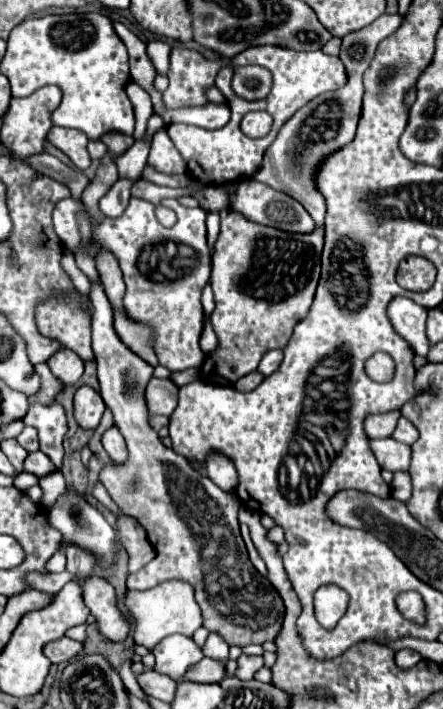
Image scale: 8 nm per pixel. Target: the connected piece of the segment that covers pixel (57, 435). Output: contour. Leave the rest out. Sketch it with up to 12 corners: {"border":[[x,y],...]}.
{"border":[[60,403],[32,405],[26,425],[38,429],[40,451],[62,469],[66,415]]}

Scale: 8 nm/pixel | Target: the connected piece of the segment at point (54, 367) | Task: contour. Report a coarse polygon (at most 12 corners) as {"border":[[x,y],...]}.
{"border":[[60,349],[48,361],[50,371],[73,385],[84,362],[72,350]]}

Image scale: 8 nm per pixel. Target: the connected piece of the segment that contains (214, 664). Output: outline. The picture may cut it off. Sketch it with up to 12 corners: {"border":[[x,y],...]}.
{"border":[[204,657],[184,673],[184,681],[218,683],[224,661]]}

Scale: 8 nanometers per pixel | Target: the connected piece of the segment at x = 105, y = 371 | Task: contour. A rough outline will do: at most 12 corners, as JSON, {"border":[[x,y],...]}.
{"border":[[90,281],[100,395],[128,445],[100,481],[230,647],[274,641],[284,605],[238,507],[150,429],[154,367]]}

